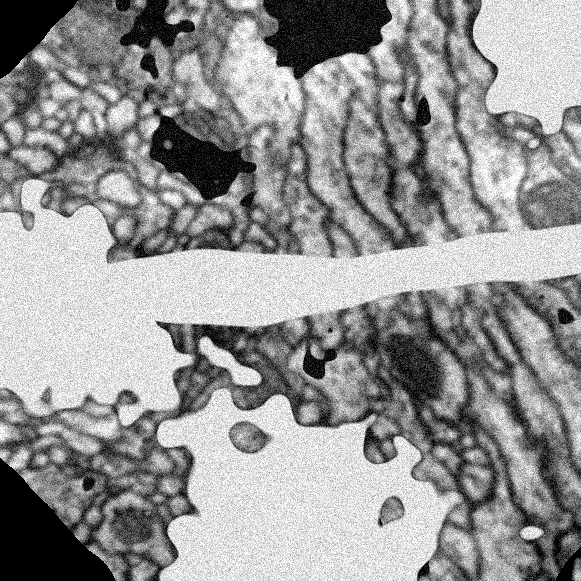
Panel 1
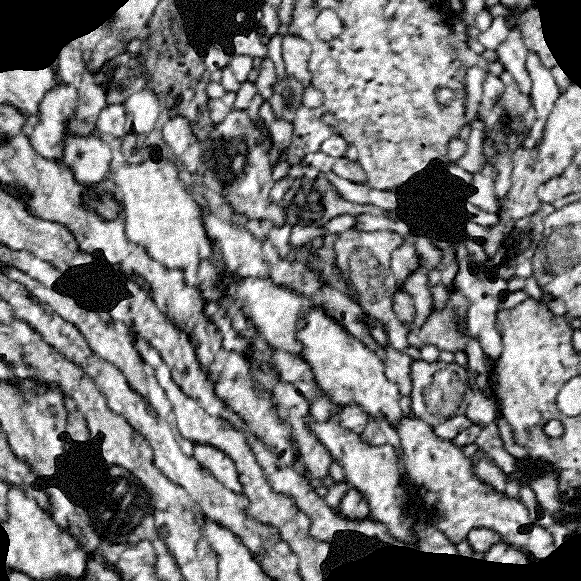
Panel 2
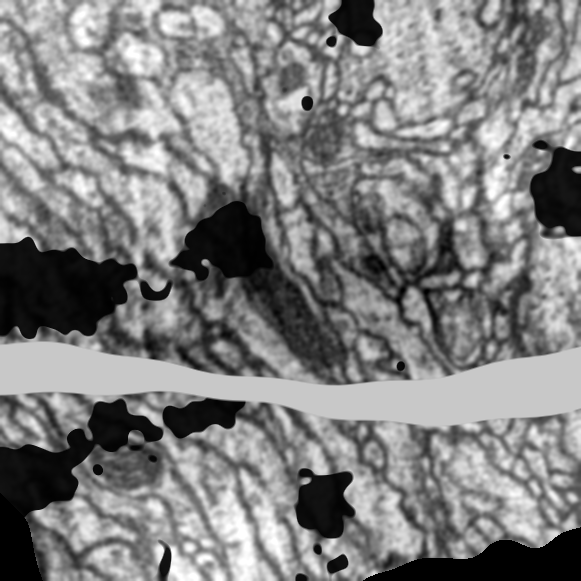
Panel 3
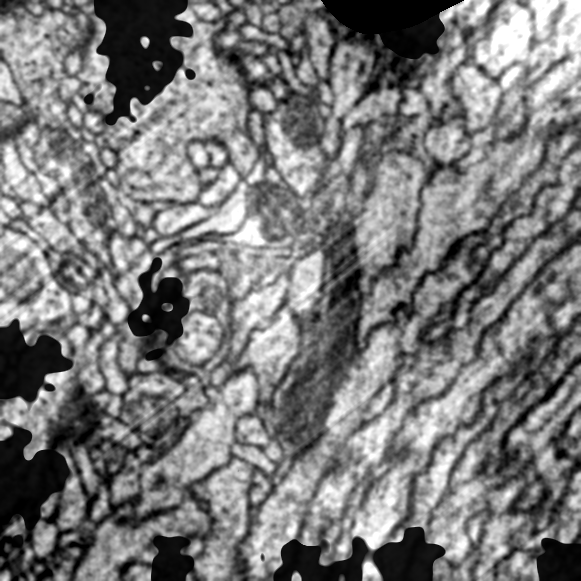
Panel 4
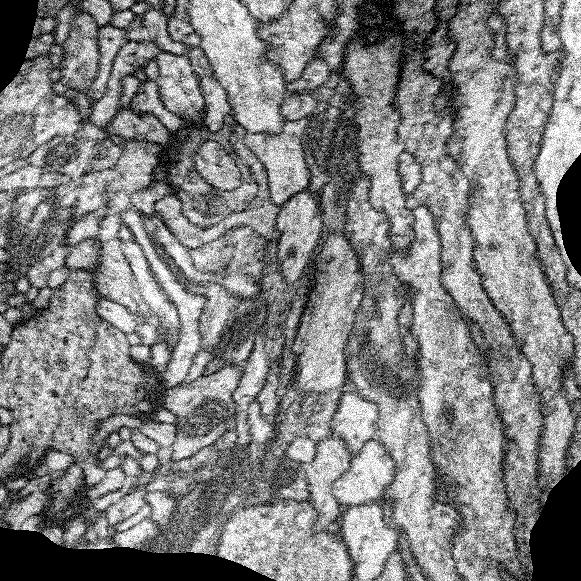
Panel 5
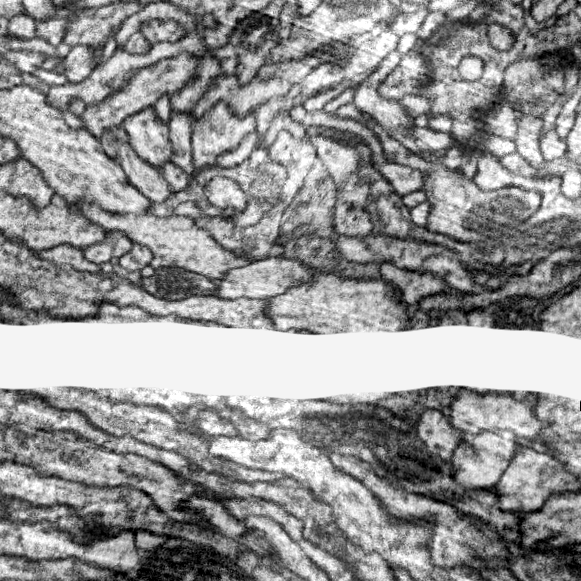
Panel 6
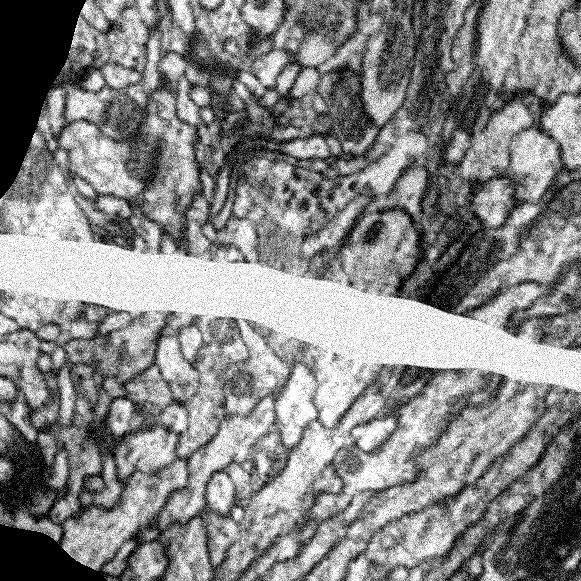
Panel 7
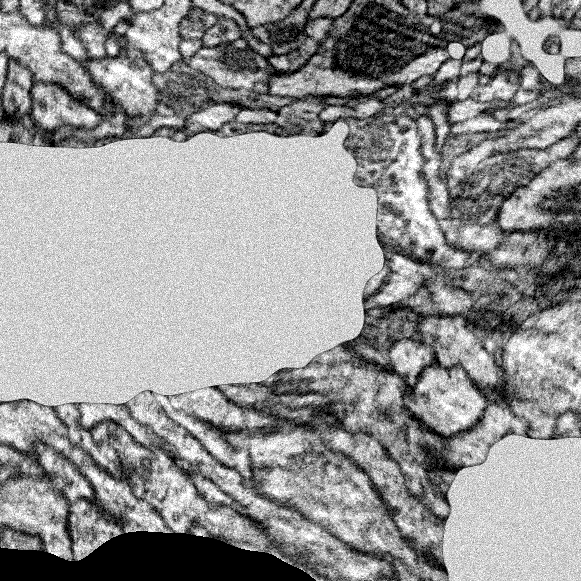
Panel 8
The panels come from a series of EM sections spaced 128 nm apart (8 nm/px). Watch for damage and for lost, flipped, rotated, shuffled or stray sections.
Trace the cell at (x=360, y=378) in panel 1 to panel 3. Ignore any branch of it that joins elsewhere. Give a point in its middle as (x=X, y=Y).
(x=375, y=314)

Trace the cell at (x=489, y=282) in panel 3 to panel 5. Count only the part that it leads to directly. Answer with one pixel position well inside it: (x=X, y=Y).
(x=145, y=125)

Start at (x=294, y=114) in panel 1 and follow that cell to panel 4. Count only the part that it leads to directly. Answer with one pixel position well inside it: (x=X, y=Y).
(x=387, y=222)

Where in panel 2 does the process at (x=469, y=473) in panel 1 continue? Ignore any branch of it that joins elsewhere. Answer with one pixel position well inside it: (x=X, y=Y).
(x=351, y=504)

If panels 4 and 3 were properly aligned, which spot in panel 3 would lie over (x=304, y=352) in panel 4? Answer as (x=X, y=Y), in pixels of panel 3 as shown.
(x=298, y=271)

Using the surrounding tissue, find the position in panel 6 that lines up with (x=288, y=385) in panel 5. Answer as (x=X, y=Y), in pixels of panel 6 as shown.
(x=424, y=301)

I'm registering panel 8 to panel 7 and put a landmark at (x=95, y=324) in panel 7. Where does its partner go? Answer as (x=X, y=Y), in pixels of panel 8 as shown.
(x=252, y=35)

